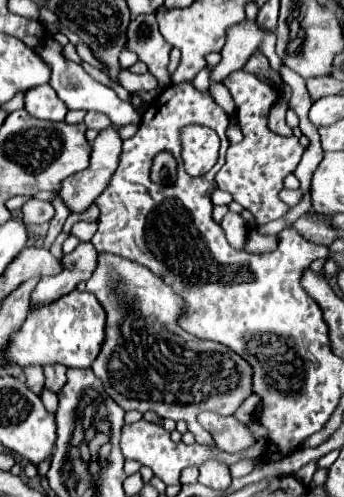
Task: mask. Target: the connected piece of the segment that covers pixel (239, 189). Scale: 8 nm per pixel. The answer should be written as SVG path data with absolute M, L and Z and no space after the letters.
M237 70L229 74L223 84L231 92L235 100L235 116L241 124L241 130L245 134L241 144L235 144L227 150L227 162L217 172L217 186L233 196L235 202L239 202L243 208L247 208L255 216L255 224L263 226L271 220L283 218L289 212L289 206L279 198L279 192L283 190L283 180L287 174L293 174L301 156L303 146L297 138L281 138L273 134L267 128L267 114L273 102L279 98L277 90L263 84L255 74Z

